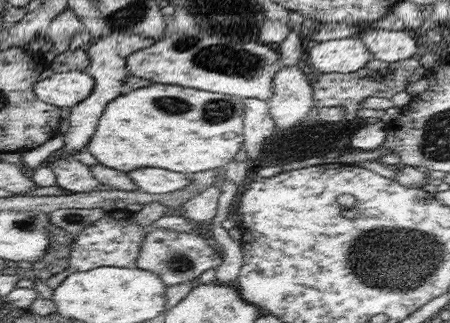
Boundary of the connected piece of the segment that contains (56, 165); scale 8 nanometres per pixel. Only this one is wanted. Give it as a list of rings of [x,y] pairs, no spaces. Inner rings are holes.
[[[65,156],[55,160],[50,168],[54,170],[57,185],[66,192],[82,193],[93,191],[100,182],[90,173],[90,167],[75,160],[74,156]]]

